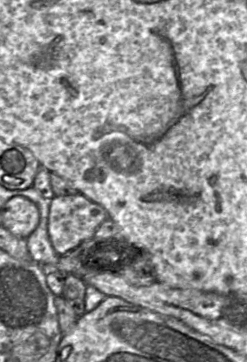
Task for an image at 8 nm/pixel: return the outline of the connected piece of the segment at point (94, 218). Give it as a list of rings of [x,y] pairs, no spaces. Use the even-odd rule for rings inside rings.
[[[84,195],[54,196],[50,202],[48,236],[58,255],[65,255],[92,239],[97,228],[109,217],[98,203]]]

